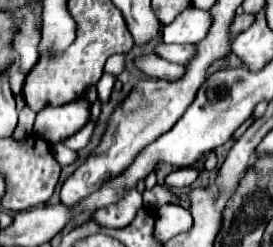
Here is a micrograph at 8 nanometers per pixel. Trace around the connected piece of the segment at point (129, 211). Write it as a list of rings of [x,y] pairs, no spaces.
[[[134,188],[134,192],[126,192],[118,204],[110,204],[110,208],[100,208],[94,212],[92,220],[98,226],[108,226],[108,228],[124,228],[128,226],[136,212],[142,208],[142,192]]]

